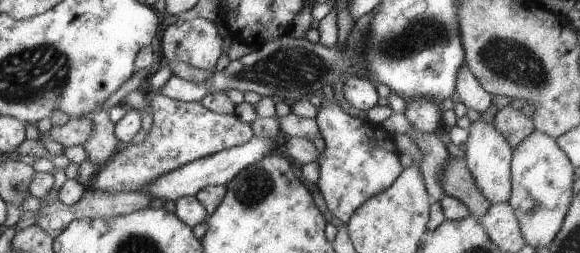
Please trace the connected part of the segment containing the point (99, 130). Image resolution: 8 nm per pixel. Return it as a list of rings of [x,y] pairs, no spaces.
[[[109,108],[91,115],[93,120],[91,136],[82,144],[87,158],[96,166],[105,164],[107,158],[118,151],[119,140],[115,138],[114,124],[108,116]]]

